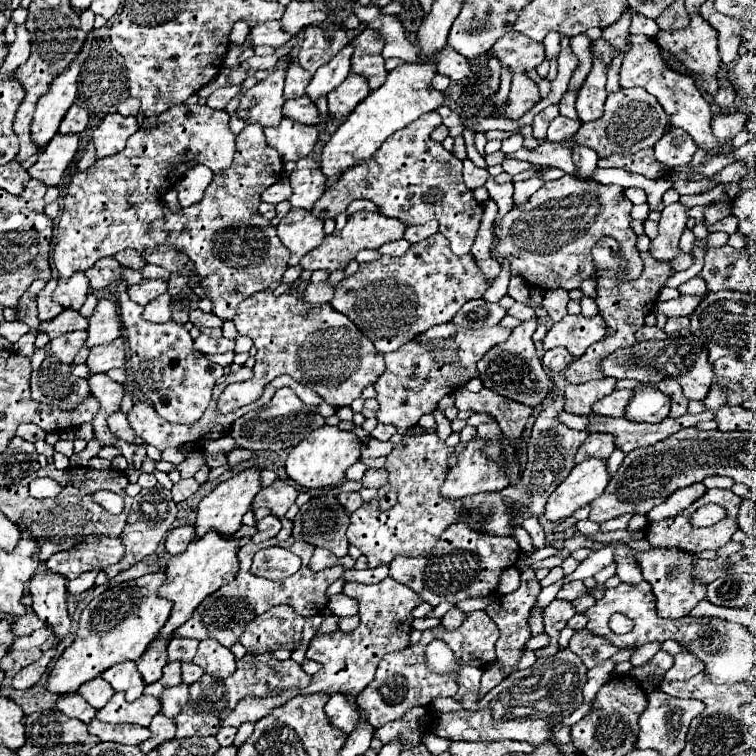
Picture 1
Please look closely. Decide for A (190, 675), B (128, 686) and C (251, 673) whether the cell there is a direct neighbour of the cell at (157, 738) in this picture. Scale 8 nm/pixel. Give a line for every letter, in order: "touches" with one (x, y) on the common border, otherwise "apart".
A: apart
B: apart
C: touches (176, 727)

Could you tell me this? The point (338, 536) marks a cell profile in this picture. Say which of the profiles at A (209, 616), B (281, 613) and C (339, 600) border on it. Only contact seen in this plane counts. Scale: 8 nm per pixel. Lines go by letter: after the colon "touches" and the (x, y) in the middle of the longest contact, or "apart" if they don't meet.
A: touches (304, 540)
B: apart
C: apart

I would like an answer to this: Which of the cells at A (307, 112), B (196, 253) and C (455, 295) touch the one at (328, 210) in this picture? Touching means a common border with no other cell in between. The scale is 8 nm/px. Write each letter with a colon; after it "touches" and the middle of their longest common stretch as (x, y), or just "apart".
A: apart
B: apart
C: touches (450, 245)

